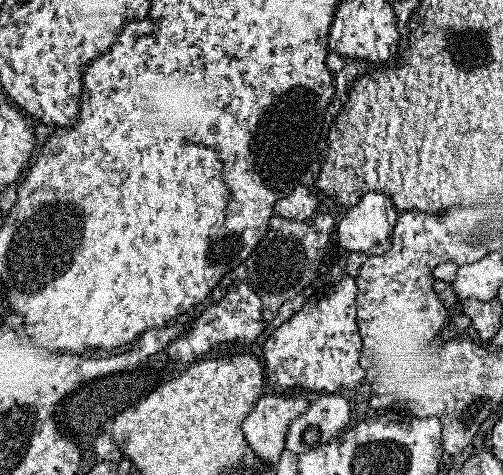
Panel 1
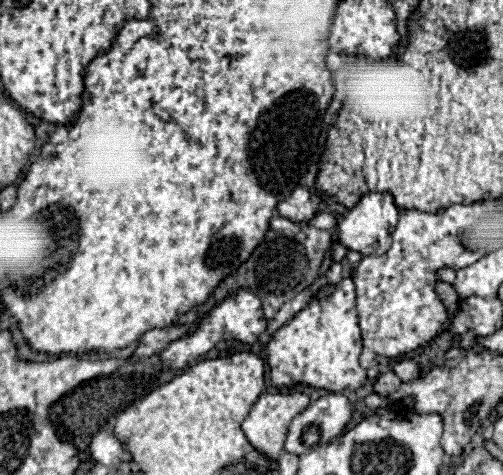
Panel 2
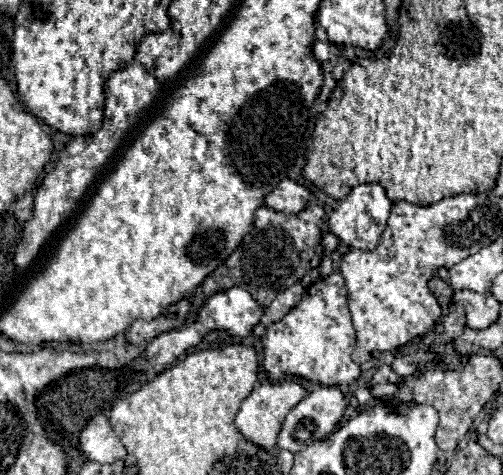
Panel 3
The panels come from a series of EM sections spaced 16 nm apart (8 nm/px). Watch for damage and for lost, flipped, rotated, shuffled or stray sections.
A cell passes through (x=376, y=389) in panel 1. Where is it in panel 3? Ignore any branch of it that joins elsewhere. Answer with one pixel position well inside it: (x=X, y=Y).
(x=383, y=374)

